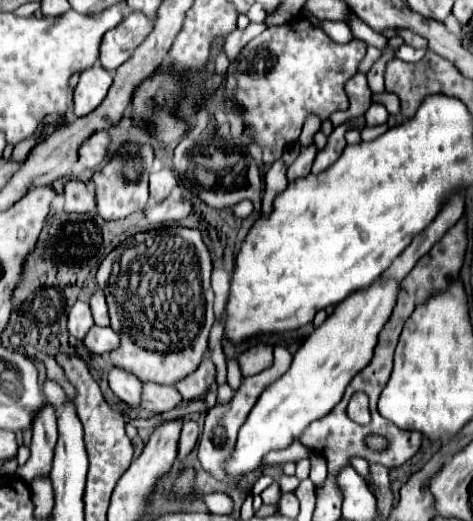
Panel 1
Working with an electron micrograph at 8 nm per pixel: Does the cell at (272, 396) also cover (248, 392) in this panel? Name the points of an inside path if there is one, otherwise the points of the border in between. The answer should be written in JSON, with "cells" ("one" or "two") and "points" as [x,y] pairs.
{"cells":"two","points":[[246,420],[265,387],[268,387],[286,372]]}

